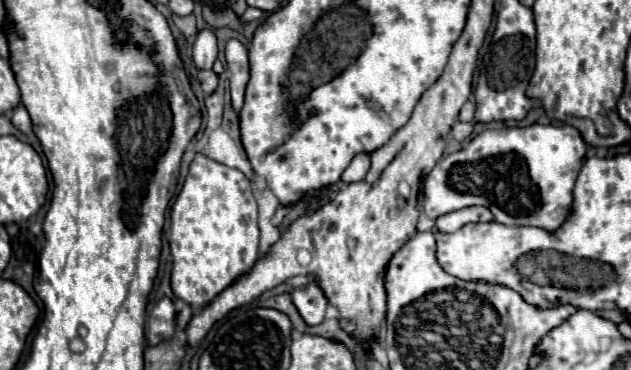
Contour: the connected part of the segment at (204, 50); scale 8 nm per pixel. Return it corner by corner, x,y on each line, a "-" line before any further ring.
210,29
200,31
194,43
194,65
198,69
212,69
216,57
218,57
218,45
214,33

